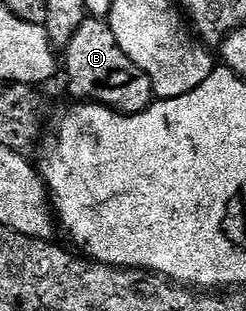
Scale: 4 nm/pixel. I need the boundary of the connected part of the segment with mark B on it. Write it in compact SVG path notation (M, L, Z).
M88 18L76 30L70 43L64 49L64 76L66 88L78 102L93 102L115 112L142 112L155 99L152 82L116 42L116 34L110 32L109 23L102 18Z

